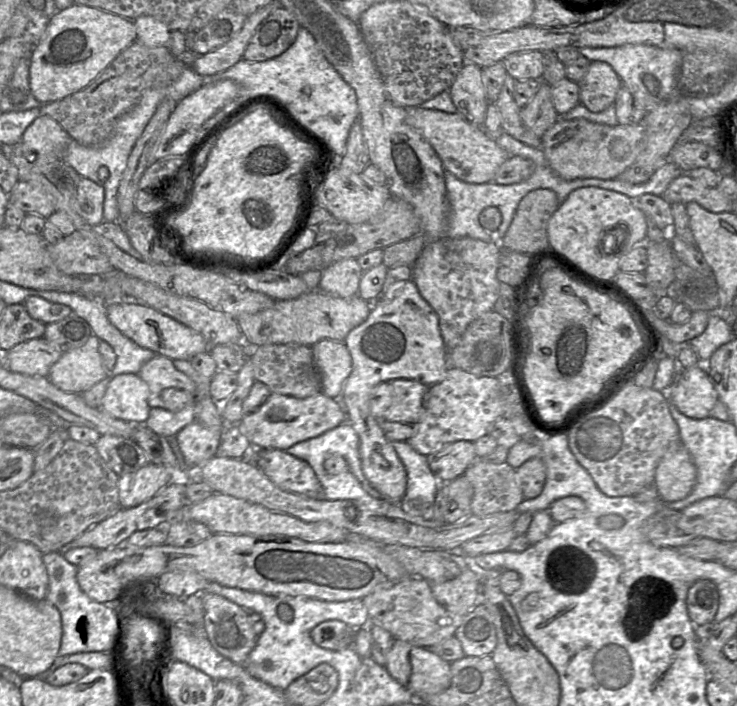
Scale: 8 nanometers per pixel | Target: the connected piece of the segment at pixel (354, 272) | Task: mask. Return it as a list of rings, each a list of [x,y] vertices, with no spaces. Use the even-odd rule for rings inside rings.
[[[355,258],[336,261],[322,270],[319,290],[343,298],[358,296],[363,272]]]

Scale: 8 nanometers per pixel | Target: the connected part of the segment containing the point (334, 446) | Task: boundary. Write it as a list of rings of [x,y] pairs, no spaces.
[[[348,421],[317,437],[299,442],[286,450],[292,456],[306,461],[310,466],[315,463],[318,479],[324,469],[324,461],[332,456],[342,456],[348,463],[362,488],[373,498],[385,499],[366,479],[360,458],[359,436]]]

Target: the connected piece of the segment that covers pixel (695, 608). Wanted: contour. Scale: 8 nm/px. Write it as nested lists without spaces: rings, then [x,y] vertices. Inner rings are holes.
[[[700,579],[694,582],[687,593],[687,611],[695,626],[714,620],[719,606],[719,594],[714,582]]]

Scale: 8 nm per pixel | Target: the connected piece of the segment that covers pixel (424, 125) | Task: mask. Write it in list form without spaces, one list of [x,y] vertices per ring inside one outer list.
[[[412,107],[407,109],[406,123],[419,131],[432,146],[444,169],[464,182],[475,184],[492,182],[498,168],[508,158],[497,141],[491,138],[483,127],[469,123],[458,112],[445,113]]]

